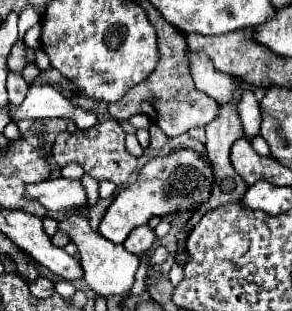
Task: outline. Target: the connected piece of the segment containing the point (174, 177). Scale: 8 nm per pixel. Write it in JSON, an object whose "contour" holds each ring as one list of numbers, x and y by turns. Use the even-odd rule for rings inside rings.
{"contour":[[178,149,170,155,154,157,140,169,138,181,126,191,118,193,106,211,98,233,108,241,124,243,132,229,146,225,154,215,162,217,170,211,192,211,198,209,198,205,204,205,206,197,210,197,210,185,214,185,214,169,210,161,206,161,206,155,192,149]]}

